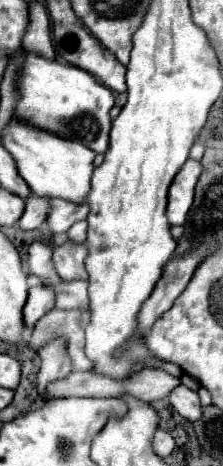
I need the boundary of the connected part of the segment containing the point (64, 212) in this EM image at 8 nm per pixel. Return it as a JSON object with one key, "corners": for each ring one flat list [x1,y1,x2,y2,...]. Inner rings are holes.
{"corners":[[54,198,46,224,54,234,66,234,74,222,86,220,88,212,90,212,90,206,86,200,82,204,76,204,70,200]]}

